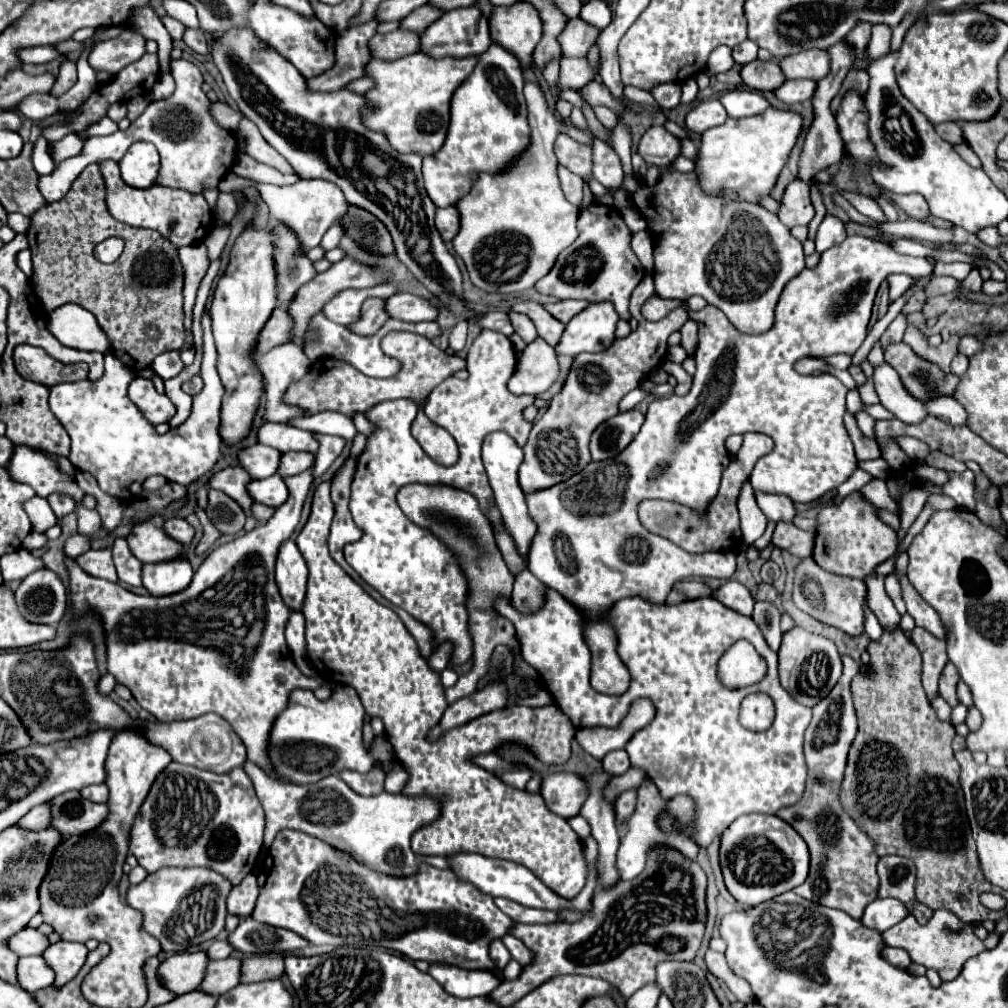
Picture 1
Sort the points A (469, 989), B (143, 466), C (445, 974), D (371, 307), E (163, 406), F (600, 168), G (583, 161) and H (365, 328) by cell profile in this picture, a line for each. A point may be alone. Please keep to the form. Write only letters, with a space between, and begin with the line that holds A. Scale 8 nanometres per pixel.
A C
B
D H
E
F
G

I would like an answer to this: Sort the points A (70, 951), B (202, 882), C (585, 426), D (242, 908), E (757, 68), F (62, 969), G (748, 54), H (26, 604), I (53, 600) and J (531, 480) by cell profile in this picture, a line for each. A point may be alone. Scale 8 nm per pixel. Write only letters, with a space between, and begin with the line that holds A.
A F
B
C J
D
E
G
H I

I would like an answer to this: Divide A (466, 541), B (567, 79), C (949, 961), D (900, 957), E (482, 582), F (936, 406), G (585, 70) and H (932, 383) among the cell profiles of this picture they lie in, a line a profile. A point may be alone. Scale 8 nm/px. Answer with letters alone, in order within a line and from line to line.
A E
B G
C
D
F
H

